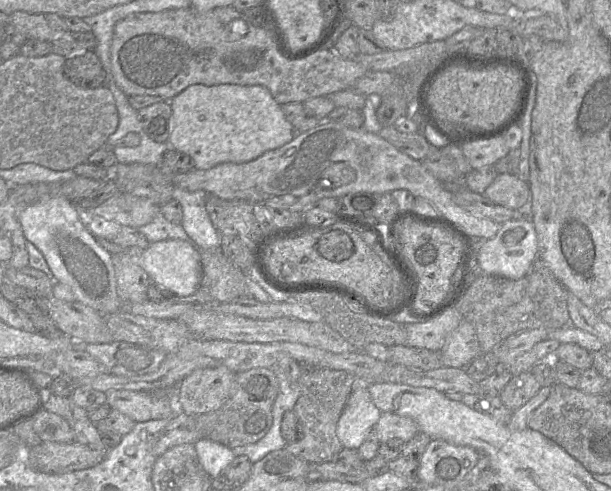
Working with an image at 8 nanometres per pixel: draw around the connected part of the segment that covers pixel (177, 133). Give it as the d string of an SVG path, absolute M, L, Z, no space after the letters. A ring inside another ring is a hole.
M195 84L187 87L170 100L172 130L168 139L171 148L188 154L198 170L208 170L218 164L245 163L265 152L279 148L294 137L294 126L286 119L282 106L262 85Z

